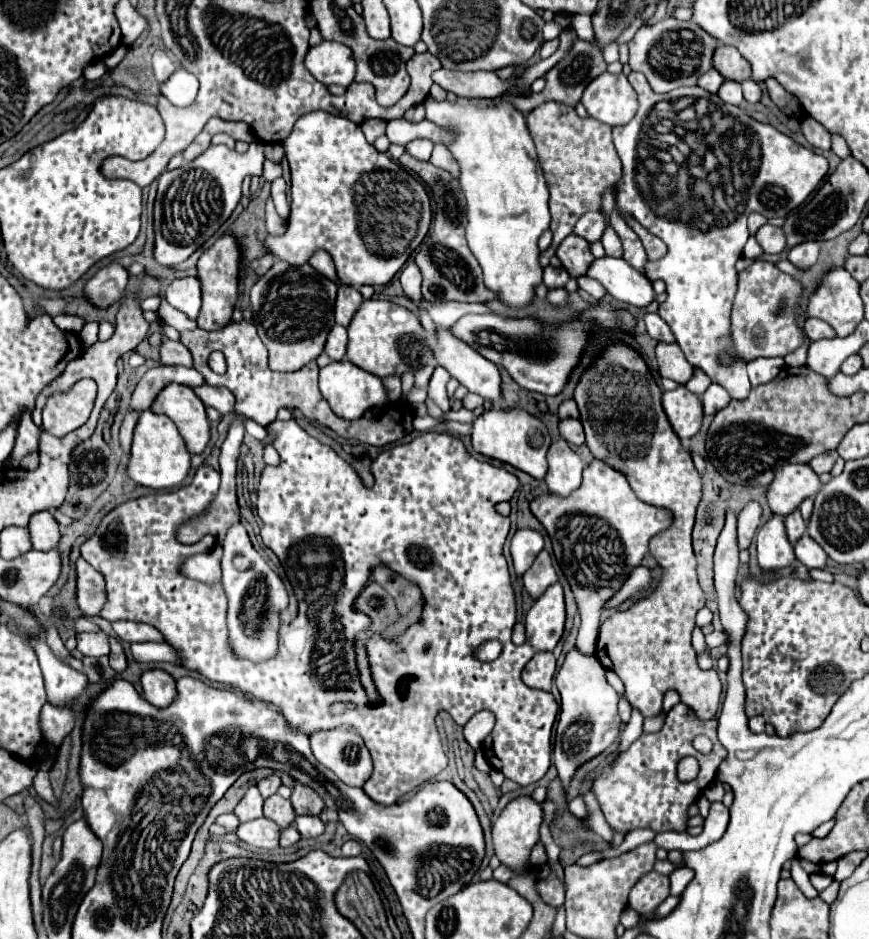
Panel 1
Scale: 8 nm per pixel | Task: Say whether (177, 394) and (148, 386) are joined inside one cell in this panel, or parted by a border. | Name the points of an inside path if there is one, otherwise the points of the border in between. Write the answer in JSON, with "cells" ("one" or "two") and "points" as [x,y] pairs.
{"cells":"two","points":[[150,409],[151,405],[153,404],[153,401],[157,398],[157,395],[167,385],[170,385],[171,383],[180,383],[193,388]]}

